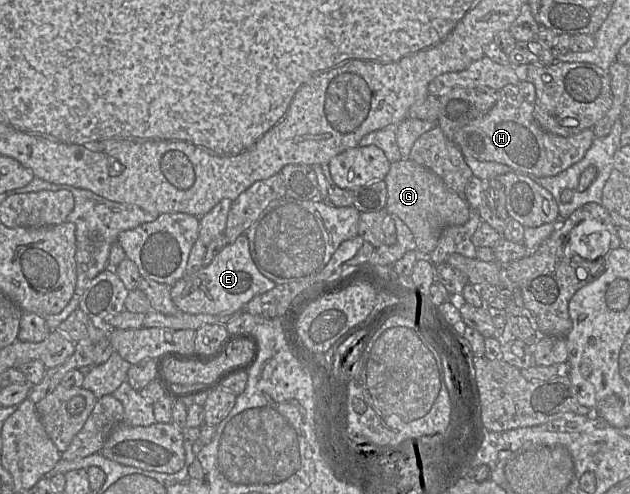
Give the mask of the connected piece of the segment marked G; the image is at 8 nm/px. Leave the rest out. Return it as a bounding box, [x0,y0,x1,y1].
[384,158,471,257]

